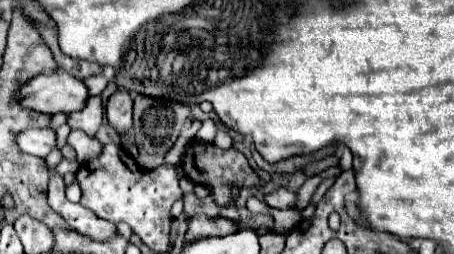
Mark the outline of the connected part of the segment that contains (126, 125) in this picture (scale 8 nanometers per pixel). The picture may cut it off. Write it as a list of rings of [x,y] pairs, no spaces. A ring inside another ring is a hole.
[[[116,92],[106,104],[106,118],[108,124],[122,136],[128,134],[132,128],[132,98],[128,92]]]

